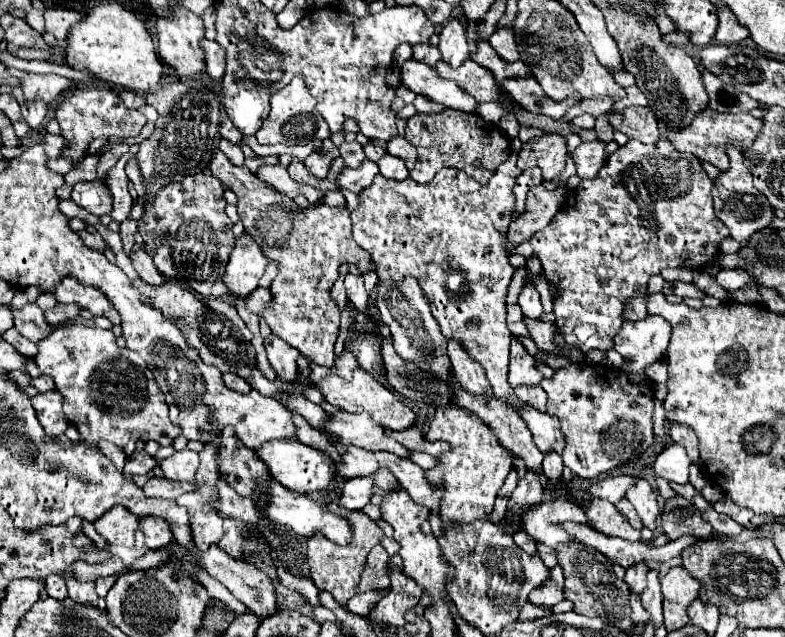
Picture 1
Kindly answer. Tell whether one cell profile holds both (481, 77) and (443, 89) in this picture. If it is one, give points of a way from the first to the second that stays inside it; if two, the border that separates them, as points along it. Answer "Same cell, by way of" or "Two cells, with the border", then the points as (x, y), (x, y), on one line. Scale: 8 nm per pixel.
Two cells, with the border (434, 67), (434, 70), (442, 78), (455, 80), (463, 88), (463, 91), (469, 92), (479, 103)

